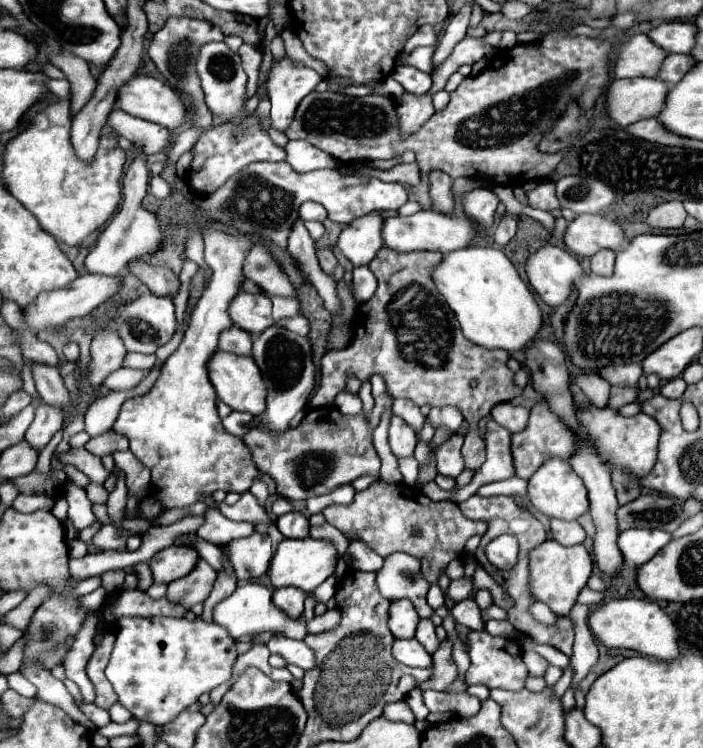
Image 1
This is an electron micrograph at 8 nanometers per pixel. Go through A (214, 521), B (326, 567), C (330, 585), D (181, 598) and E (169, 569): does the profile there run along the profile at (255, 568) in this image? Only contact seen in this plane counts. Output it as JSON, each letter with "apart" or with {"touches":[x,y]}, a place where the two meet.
{"A":{"touches":[239,537]},"B":{"touches":[270,561]},"C":"apart","D":"apart","E":"apart"}

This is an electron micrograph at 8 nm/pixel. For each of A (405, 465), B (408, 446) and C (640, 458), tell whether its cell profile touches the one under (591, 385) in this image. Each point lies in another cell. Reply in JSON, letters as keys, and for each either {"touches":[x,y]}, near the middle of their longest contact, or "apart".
{"A":"apart","B":"apart","C":{"touches":[597,405]}}

